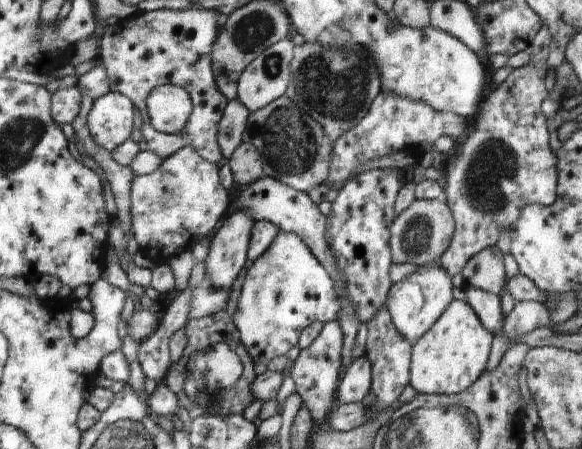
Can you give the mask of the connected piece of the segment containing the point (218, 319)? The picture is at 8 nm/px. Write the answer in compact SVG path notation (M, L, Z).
M227 305L213 315L197 320L187 319L184 330L189 340L181 359L170 365L164 377L163 383L178 397L179 407L184 407L192 420L201 416L230 416L231 414L243 416L243 413L247 413L247 409L251 409L251 405L255 405L252 385L258 379L259 369L255 369L255 360L240 340L239 330L234 326L226 308Z

